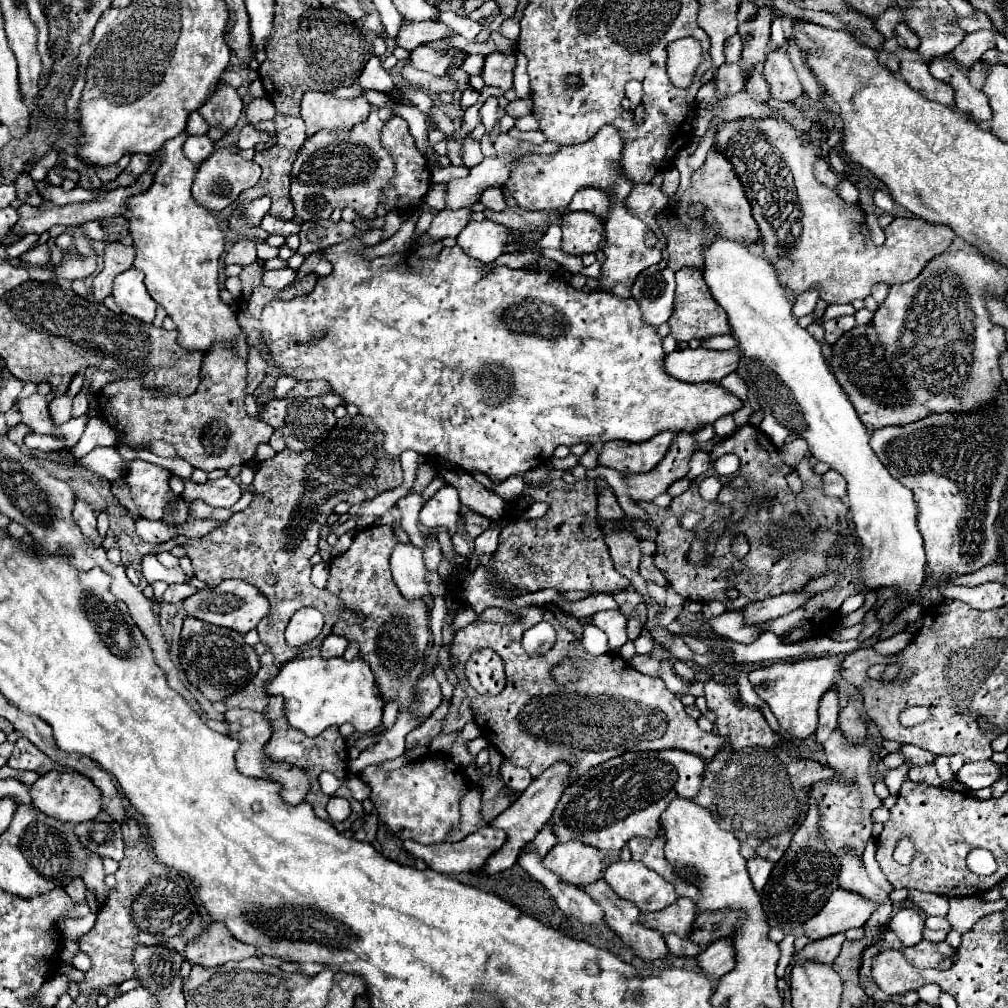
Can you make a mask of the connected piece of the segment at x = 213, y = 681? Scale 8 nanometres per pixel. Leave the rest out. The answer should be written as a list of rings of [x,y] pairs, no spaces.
[[[191,616],[183,622],[179,662],[187,674],[187,680],[197,686],[209,702],[221,702],[225,696],[241,690],[259,670],[259,656],[245,644],[239,632],[207,624]]]

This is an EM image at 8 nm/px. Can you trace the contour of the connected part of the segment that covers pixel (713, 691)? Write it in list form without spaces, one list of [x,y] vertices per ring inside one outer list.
[[[713,680],[705,682],[707,708],[715,712],[717,716],[713,732],[727,736],[731,748],[725,748],[723,754],[717,752],[717,756],[705,766],[705,778],[703,778],[701,792],[693,800],[699,802],[703,808],[709,808],[719,820],[719,826],[731,830],[737,836],[737,840],[741,842],[743,858],[749,860],[753,856],[763,856],[763,858],[777,862],[783,856],[783,852],[789,848],[789,842],[795,830],[801,826],[807,814],[807,788],[815,784],[817,780],[833,778],[833,772],[815,760],[805,760],[805,758],[783,752],[779,748],[779,736],[773,730],[769,732],[769,724],[763,718],[763,714],[751,706],[737,706],[735,696],[737,696],[735,686],[719,684]]]

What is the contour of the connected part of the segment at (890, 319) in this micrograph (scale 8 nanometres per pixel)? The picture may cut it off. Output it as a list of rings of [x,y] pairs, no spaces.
[[[951,248],[945,254],[937,254],[913,282],[889,286],[885,302],[879,304],[873,316],[873,326],[879,340],[885,344],[885,358],[893,374],[905,382],[919,404],[927,406],[931,412],[971,412],[993,400],[1003,380],[999,354],[1007,348],[1007,342],[1005,330],[993,324],[987,302],[991,298],[1003,298],[1005,292],[1007,282],[997,266],[987,262],[979,252],[969,252],[967,248]]]

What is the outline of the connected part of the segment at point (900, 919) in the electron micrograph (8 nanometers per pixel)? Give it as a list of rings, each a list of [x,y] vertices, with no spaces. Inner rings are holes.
[[[913,906],[901,908],[889,922],[889,928],[899,936],[903,946],[915,946],[923,940],[925,920],[921,918],[921,912]]]

